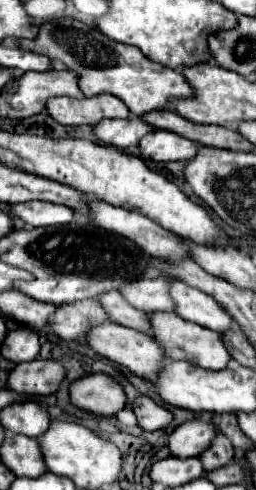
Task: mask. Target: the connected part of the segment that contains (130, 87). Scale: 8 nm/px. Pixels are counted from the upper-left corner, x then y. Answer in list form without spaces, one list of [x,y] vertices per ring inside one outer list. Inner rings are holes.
[[[61,18],[45,22],[39,26],[39,36],[35,40],[17,40],[17,44],[29,48],[31,52],[45,54],[51,60],[65,62],[69,70],[75,70],[79,74],[79,86],[85,96],[91,98],[97,94],[113,94],[123,100],[135,116],[147,114],[149,110],[163,110],[169,106],[171,100],[191,98],[195,94],[181,72],[161,66],[143,56],[141,50],[115,42],[101,30],[77,20]]]

